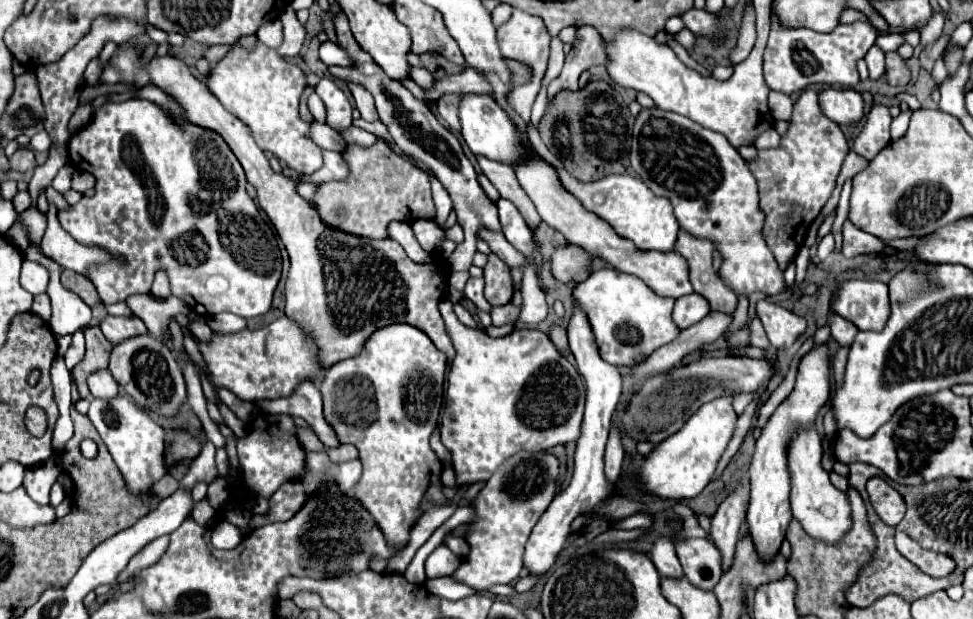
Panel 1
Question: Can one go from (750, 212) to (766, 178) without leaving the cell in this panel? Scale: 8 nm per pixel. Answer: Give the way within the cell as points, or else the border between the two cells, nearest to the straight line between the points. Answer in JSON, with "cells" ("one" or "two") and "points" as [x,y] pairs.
{"cells":"two","points":[[747,161],[747,166],[757,181],[759,208],[761,208],[765,215],[761,234],[767,246],[771,249],[776,263],[783,271]]}

